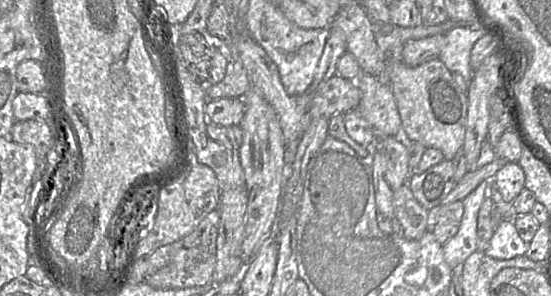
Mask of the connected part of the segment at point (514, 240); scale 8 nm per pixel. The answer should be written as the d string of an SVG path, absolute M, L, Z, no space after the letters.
M502 220L495 228L484 253L494 259L507 260L524 255L528 247L529 243L521 239L513 221Z

